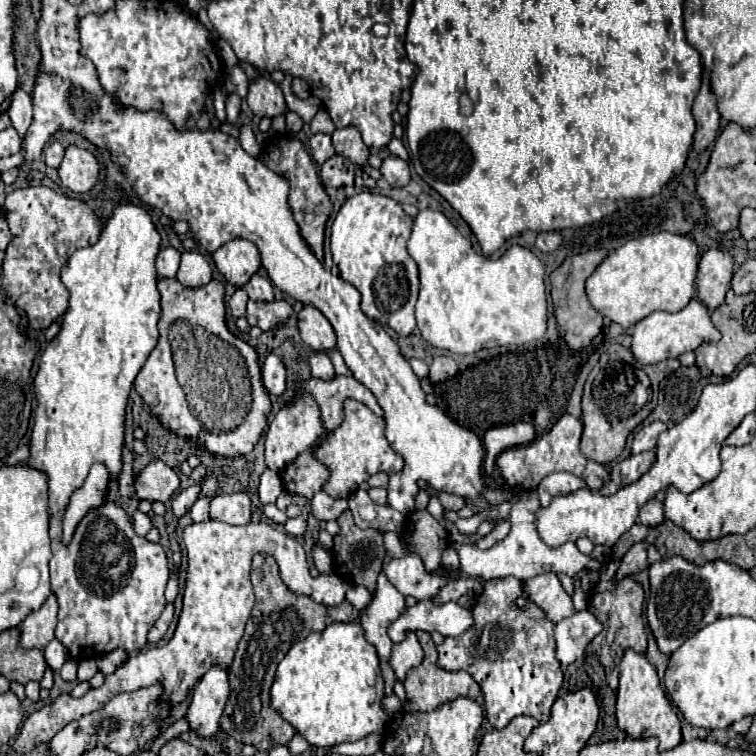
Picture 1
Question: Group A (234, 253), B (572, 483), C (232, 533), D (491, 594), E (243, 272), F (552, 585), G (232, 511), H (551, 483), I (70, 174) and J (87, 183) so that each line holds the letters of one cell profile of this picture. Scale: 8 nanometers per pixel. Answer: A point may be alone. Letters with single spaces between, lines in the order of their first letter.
A E
B H
C
D
F
G
I J

